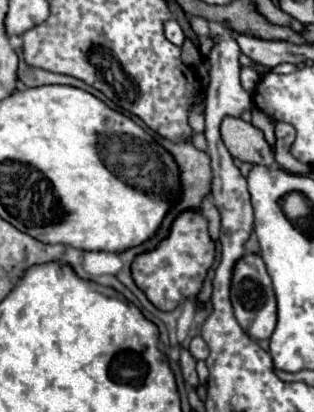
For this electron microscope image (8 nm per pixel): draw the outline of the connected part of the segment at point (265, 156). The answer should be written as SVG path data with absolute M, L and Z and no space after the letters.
M226 117L222 121L222 141L232 157L248 161L252 165L274 165L274 151L266 141L264 133L252 123L236 117Z

